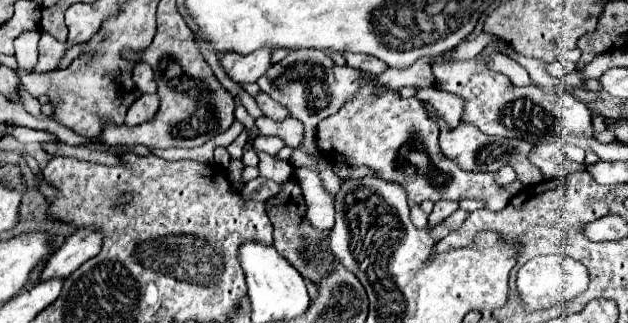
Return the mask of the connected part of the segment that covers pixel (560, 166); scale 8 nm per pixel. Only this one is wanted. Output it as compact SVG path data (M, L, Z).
M542 143L535 146L529 154L529 160L541 168L541 172L545 174L545 178L563 178L571 172L577 172L577 170L583 170L585 166L583 164L577 164L577 162L571 162L561 150L559 150L558 143Z

